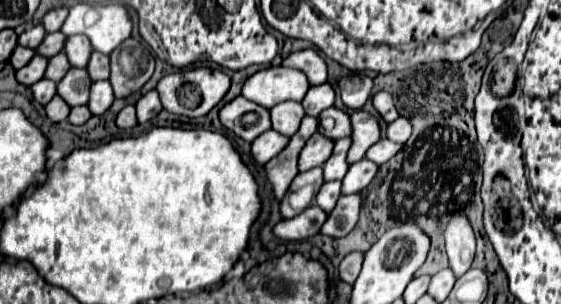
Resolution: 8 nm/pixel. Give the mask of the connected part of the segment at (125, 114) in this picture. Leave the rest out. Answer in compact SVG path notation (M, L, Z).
M125 105L125 107L119 111L115 123L117 123L117 127L123 127L123 129L137 125L137 119L135 119L135 107L133 107L133 105Z

